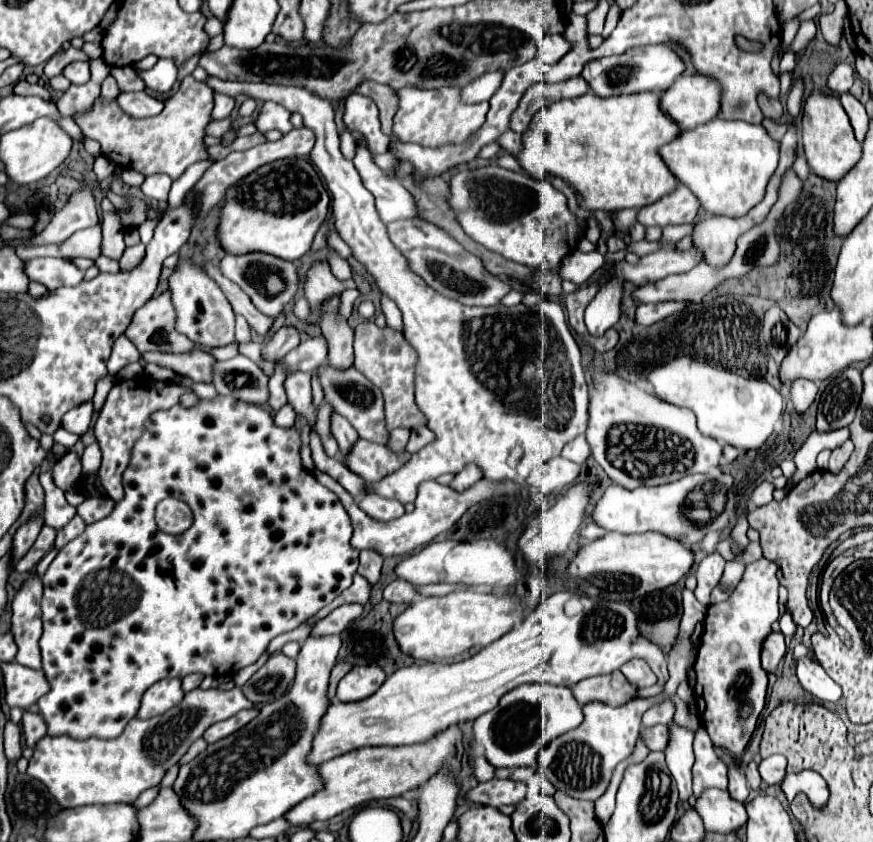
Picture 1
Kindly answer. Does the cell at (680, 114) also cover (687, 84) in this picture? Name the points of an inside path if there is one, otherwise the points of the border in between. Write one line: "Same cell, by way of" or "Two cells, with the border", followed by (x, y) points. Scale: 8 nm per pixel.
Same cell, by way of (691, 99)

